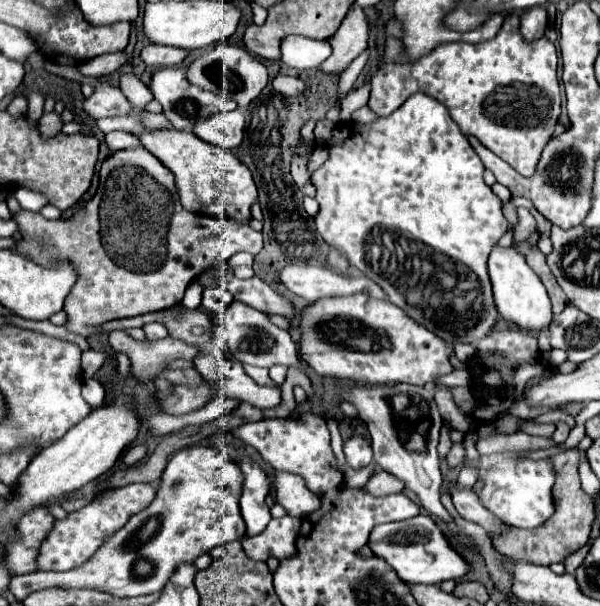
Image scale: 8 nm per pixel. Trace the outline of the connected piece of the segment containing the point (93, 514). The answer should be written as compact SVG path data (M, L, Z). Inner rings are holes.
M127 484L121 488L105 490L97 494L81 510L67 514L65 520L55 520L51 532L39 546L37 570L61 572L61 570L73 570L75 566L85 564L85 560L89 560L103 546L105 538L111 538L121 526L125 526L125 522L133 514L147 508L153 496L155 496L155 486L151 484Z

